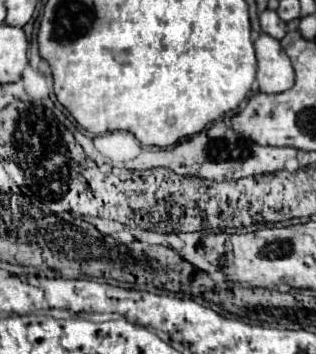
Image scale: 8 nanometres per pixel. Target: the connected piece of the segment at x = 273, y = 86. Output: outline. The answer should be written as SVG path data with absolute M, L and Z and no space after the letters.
M261 33L255 41L257 83L263 93L281 93L293 87L295 71L279 41Z

